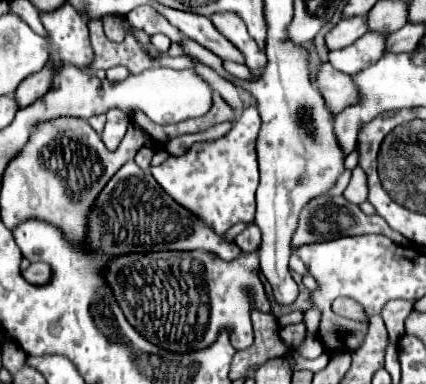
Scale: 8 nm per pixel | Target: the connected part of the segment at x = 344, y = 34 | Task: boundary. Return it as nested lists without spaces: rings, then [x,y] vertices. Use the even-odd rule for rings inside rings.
[[[352,16],[342,18],[328,34],[326,34],[326,46],[330,50],[338,50],[344,46],[350,46],[356,42],[362,34],[368,32],[368,18],[366,16]]]

